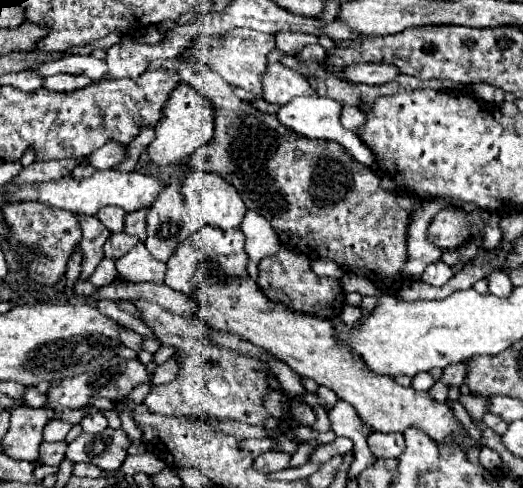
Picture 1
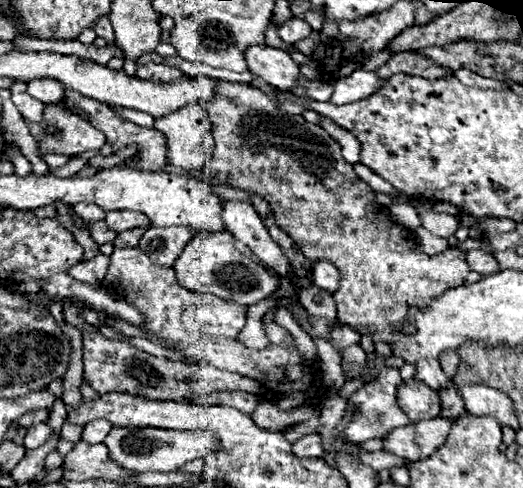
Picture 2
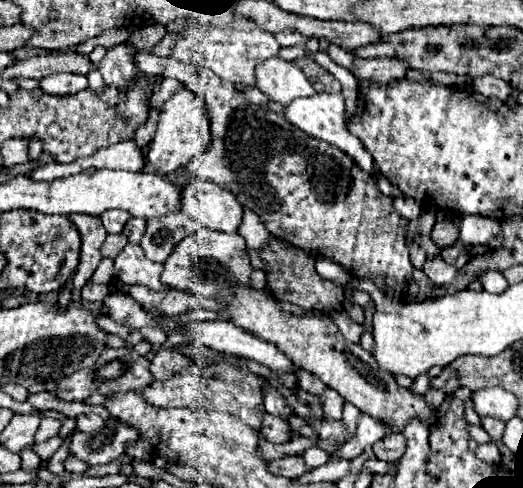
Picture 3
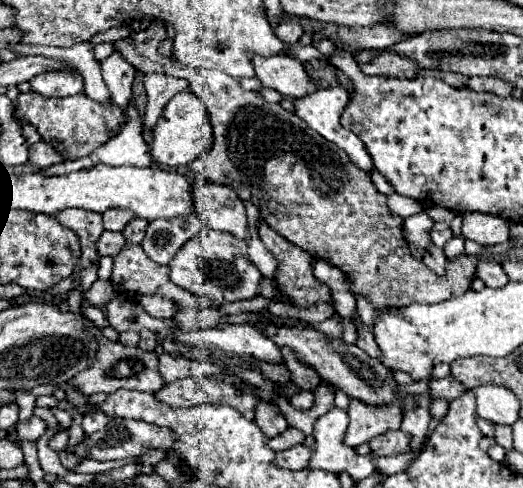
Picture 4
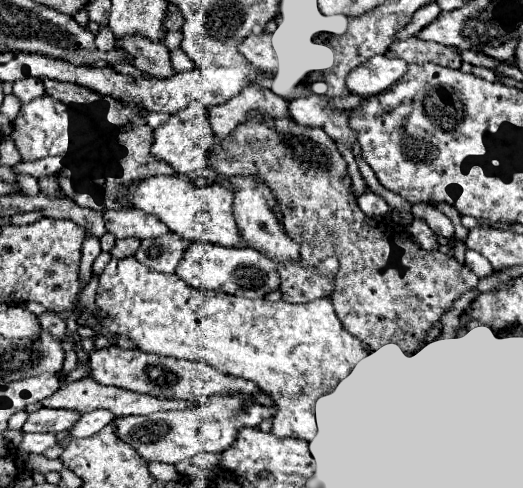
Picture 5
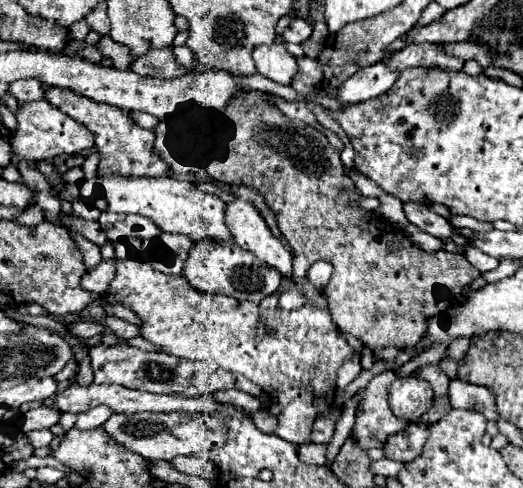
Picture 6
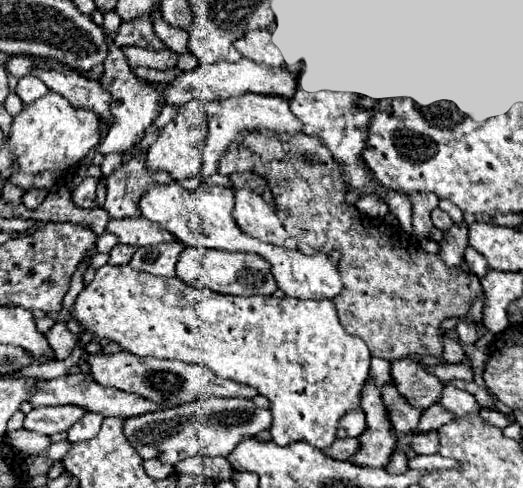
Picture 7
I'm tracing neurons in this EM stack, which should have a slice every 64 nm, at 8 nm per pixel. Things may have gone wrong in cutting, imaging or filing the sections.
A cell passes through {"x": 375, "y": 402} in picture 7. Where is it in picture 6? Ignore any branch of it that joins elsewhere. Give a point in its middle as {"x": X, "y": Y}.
{"x": 353, "y": 465}

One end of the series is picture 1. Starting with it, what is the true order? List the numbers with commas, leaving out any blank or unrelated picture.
1, 3, 4, 2, 6, 5, 7

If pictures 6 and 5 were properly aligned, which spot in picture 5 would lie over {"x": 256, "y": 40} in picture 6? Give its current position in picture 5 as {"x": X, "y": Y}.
{"x": 248, "y": 36}

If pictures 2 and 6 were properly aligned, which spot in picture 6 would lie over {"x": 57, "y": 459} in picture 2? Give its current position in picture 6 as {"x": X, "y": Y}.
{"x": 50, "y": 442}

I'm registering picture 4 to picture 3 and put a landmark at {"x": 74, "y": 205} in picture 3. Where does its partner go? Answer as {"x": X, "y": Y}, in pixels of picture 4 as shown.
{"x": 70, "y": 203}

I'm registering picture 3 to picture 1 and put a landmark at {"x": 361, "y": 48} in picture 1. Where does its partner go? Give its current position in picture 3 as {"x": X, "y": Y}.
{"x": 361, "y": 47}

